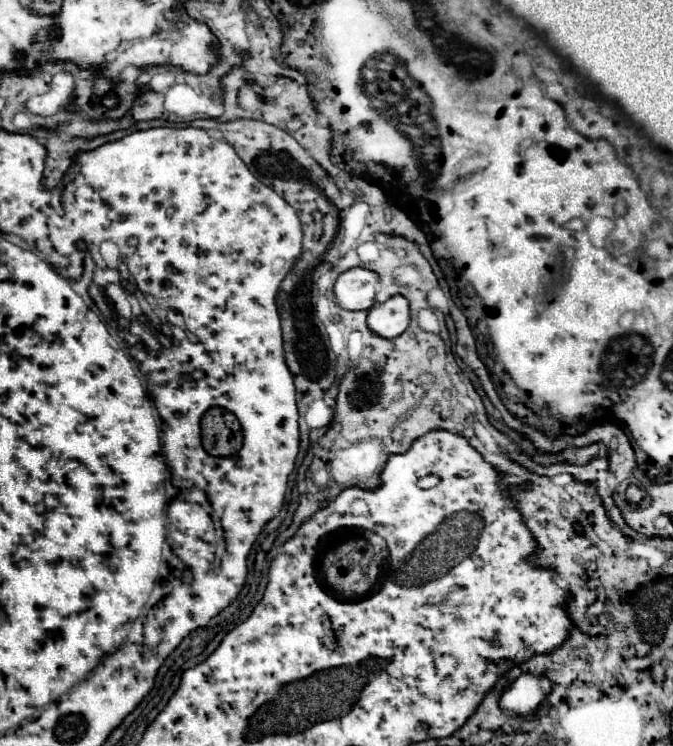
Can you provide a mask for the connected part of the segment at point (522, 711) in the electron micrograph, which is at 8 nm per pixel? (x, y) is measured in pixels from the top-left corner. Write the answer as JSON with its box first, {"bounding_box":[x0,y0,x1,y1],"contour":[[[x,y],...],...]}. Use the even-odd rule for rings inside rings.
{"bounding_box":[499,675,553,717],"contour":[[[521,675],[517,677],[501,695],[499,707],[503,711],[511,711],[519,717],[531,717],[539,709],[539,705],[549,697],[553,685],[543,675]]]}

